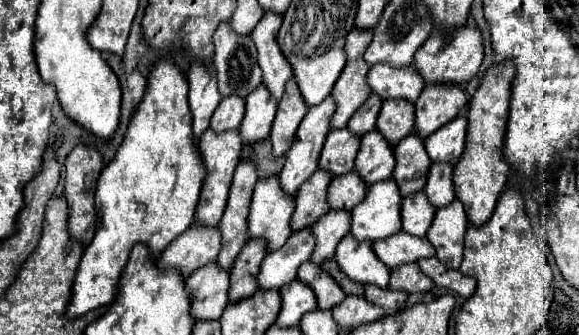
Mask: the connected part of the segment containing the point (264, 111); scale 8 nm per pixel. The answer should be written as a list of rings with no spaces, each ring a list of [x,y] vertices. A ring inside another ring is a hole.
[[[260,85],[258,89],[254,89],[254,93],[246,97],[246,115],[238,129],[242,145],[248,147],[268,139],[274,115],[276,115],[276,101],[266,91],[266,87]]]

